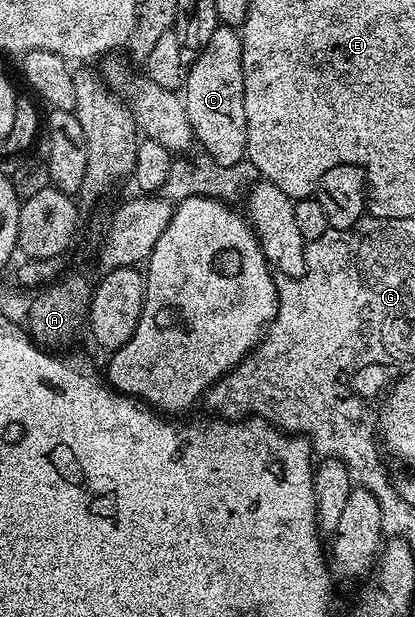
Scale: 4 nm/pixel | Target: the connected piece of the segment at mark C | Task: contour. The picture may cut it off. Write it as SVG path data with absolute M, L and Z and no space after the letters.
M217 25L214 35L210 35L210 43L195 54L196 61L187 66L182 100L186 107L186 115L190 119L192 136L197 146L201 145L208 154L207 160L222 167L230 167L245 160L248 152L246 143L246 107L244 106L244 76L242 75L242 43L239 32L231 25Z

